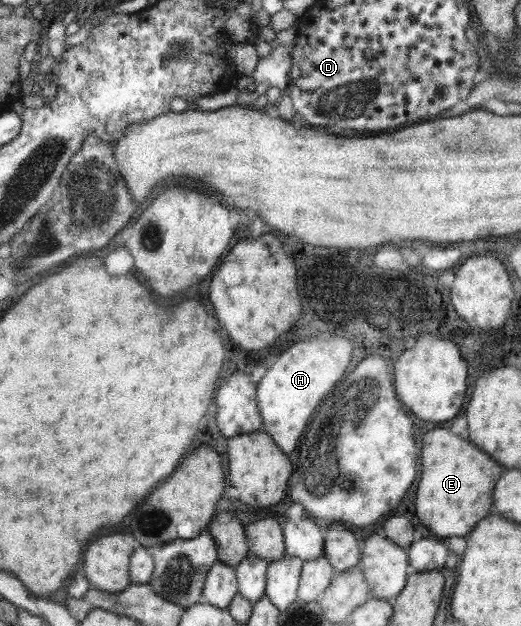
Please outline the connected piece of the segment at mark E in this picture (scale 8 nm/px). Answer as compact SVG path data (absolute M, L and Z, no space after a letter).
M434 428L424 434L420 442L422 472L418 480L418 520L424 528L440 538L465 537L475 525L489 516L492 506L492 488L500 477L500 464L488 454L476 450L472 442L466 442L450 430Z

